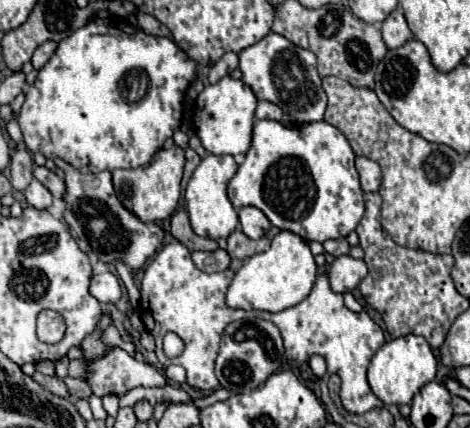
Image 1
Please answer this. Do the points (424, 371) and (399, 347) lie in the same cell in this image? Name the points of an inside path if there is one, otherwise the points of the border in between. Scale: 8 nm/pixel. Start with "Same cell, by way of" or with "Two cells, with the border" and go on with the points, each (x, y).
Same cell, by way of (412, 356)

